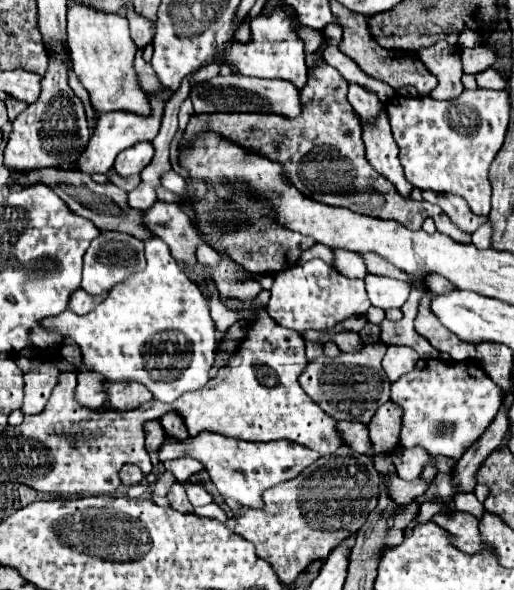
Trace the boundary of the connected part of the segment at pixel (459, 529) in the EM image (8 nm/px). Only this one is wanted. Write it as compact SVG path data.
M453 512L453 518L435 518L433 522L437 522L441 528L449 530L449 534L453 534L457 546L461 546L461 550L465 550L467 554L475 554L475 552L483 550L481 532L477 528L479 520L473 514Z

